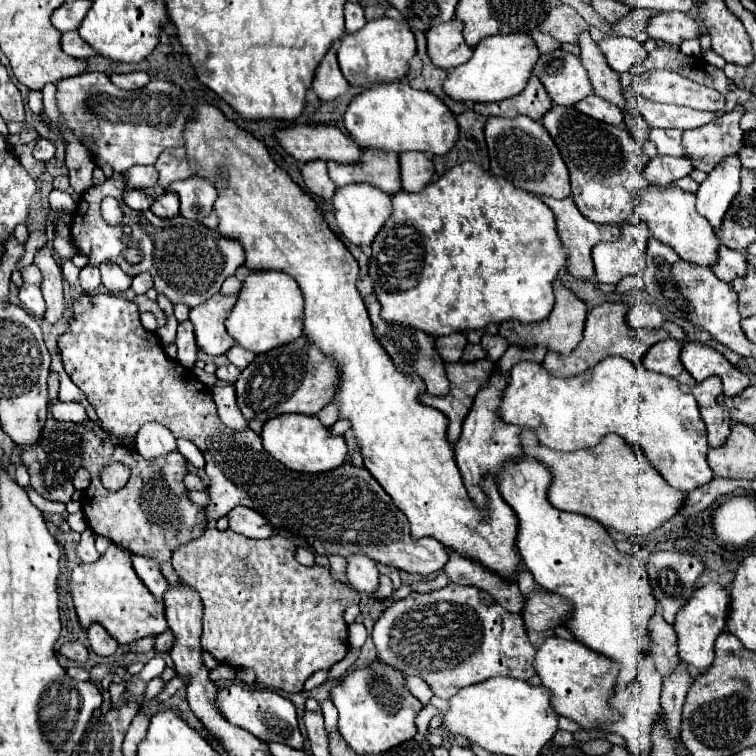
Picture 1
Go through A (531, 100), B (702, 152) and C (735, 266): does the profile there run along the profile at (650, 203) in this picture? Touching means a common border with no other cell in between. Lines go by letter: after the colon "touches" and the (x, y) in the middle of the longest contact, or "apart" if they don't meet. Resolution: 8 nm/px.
A: apart
B: apart
C: touches (715, 256)

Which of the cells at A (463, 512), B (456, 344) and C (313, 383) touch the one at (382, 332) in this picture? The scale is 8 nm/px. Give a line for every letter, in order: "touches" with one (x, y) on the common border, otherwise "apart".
A: touches (386, 351)
B: touches (437, 352)
C: apart

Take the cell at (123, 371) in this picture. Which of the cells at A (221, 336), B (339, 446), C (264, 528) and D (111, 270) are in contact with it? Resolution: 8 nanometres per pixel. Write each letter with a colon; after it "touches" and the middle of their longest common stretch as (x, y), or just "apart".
A: apart
B: touches (291, 468)
C: touches (256, 512)
D: touches (115, 293)

